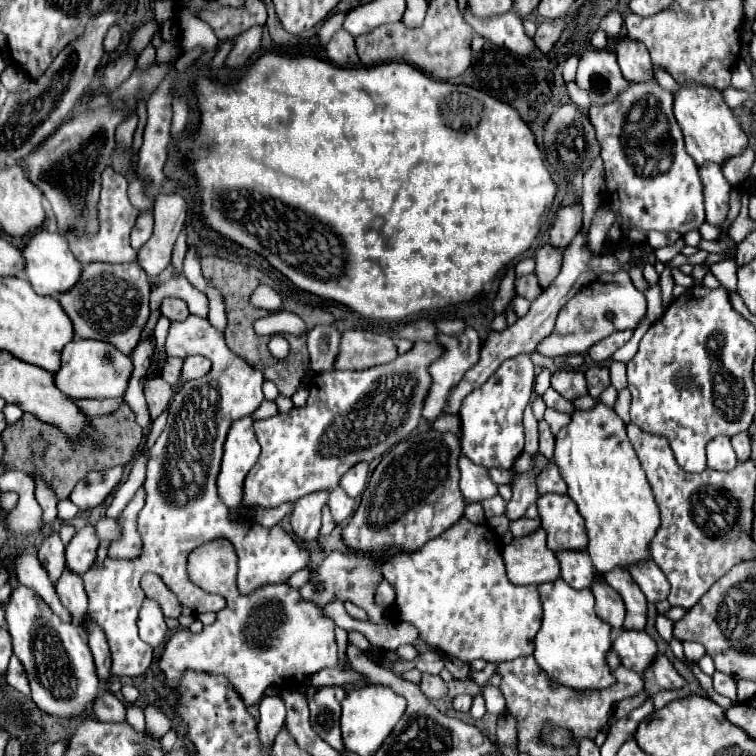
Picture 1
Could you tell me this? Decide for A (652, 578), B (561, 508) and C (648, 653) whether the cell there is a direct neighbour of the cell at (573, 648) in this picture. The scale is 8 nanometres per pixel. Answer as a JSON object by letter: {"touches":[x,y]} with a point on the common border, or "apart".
{"A":"apart","B":"apart","C":{"touches":[611,640]}}

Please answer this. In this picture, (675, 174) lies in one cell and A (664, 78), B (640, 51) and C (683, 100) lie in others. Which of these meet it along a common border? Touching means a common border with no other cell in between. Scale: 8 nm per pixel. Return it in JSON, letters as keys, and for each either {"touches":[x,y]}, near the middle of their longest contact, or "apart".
{"A":{"touches":[664,88]},"B":{"touches":[642,82]},"C":{"touches":[682,134]}}

